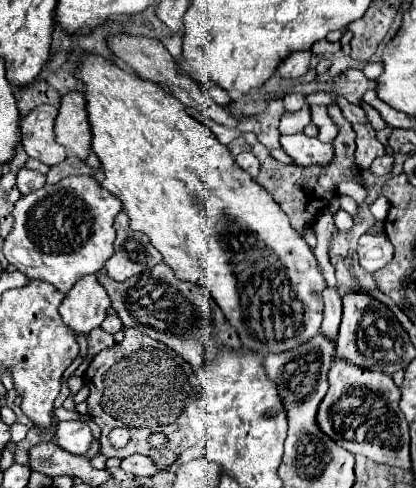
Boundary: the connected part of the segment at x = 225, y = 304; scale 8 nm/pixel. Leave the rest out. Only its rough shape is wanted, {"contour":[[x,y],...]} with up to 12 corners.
{"contour":[[98,55],[102,187],[244,349],[320,333],[326,281],[264,187]]}

